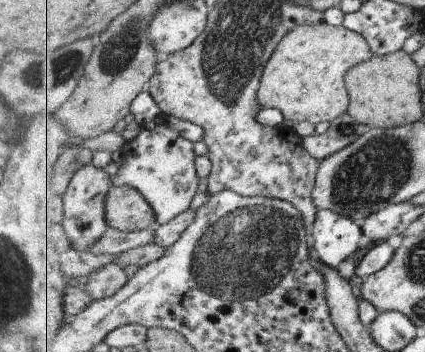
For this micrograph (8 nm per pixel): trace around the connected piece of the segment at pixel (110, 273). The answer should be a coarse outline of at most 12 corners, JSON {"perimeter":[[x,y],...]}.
{"perimeter":[[112,262],[91,273],[85,288],[96,301],[128,283],[124,268]]}

